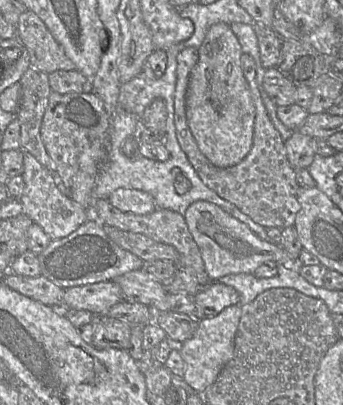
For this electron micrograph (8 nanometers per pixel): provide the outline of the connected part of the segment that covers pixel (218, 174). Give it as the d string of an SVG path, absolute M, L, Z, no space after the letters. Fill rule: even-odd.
M187 47L183 49L177 56L177 84L174 98L174 122L176 128L176 135L182 150L186 153L190 163L198 173L203 183L210 189L215 191L221 198L231 202L238 207L244 214L248 215L254 222L263 227L278 227L284 229L286 227L294 226L297 213L300 211L301 205L298 201L298 190L300 188L295 169L290 165L287 159L285 142L280 133L273 125L261 94L257 85L256 66L254 59L246 53L241 56L241 66L243 74L248 82L251 90L252 99L256 109L256 116L254 122L253 145L247 156L237 165L227 168L220 168L211 163L211 161L200 151L198 144L193 136L187 121L187 90L189 87L190 74L199 59L199 48Z

